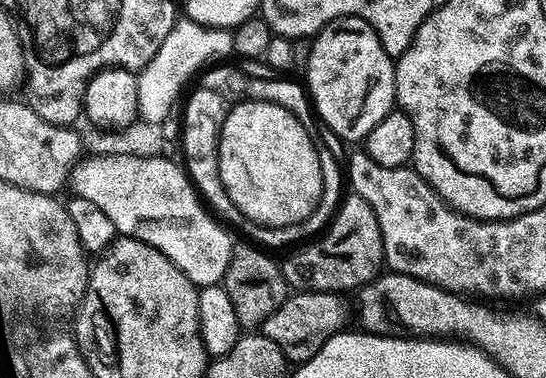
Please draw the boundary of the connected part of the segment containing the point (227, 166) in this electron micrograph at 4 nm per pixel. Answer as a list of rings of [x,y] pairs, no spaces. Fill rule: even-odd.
[[[242,100],[234,103],[226,111],[225,121],[221,127],[221,137],[219,138],[219,178],[231,198],[231,202],[236,208],[245,215],[247,220],[254,220],[257,224],[263,224],[267,228],[282,229],[292,224],[303,222],[305,217],[310,216],[319,206],[321,201],[321,191],[323,190],[323,170],[321,169],[321,154],[319,144],[313,141],[313,132],[299,122],[299,118],[291,110],[284,109],[283,106],[272,104],[269,101]]]

